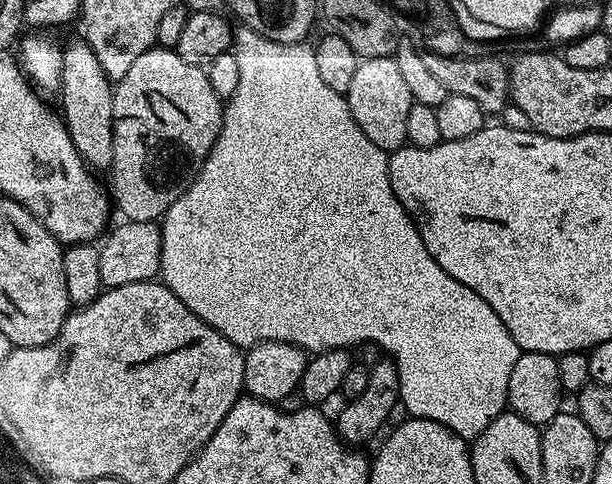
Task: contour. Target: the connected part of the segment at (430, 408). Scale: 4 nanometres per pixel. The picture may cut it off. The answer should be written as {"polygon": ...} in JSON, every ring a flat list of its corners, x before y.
{"polygon":[[238,26,233,32,231,48,239,65,238,85,234,95,223,107,219,137,205,159,205,164,197,172,189,188,170,205,160,220,161,229,161,269,160,278,165,286,195,313,209,327,214,327,227,341,236,347,248,349,255,343,290,343,306,353,334,351,340,347,356,348,361,343,373,343,380,347,388,358,397,365,399,381,399,401,412,418,435,421,451,433,466,441,476,439,495,417,506,410,509,401,511,369,519,361,521,346,507,333,507,325,499,321,499,313,475,293,467,289,463,281,455,281,427,253,423,237,416,222,405,212,405,206,398,201,391,189,389,180,389,155,375,141,369,140,367,133,359,129,355,117,351,117,349,103,342,92,330,89,319,74,313,47,308,42,280,43,271,41,249,27]]}

